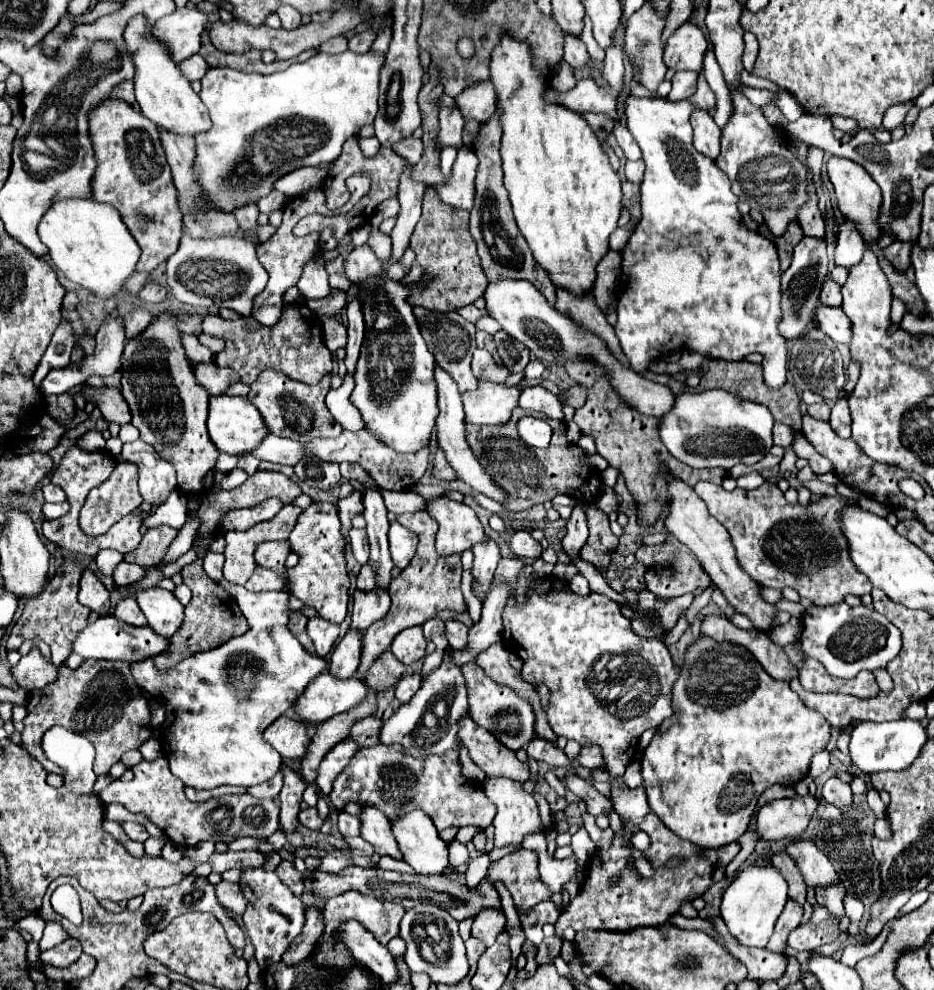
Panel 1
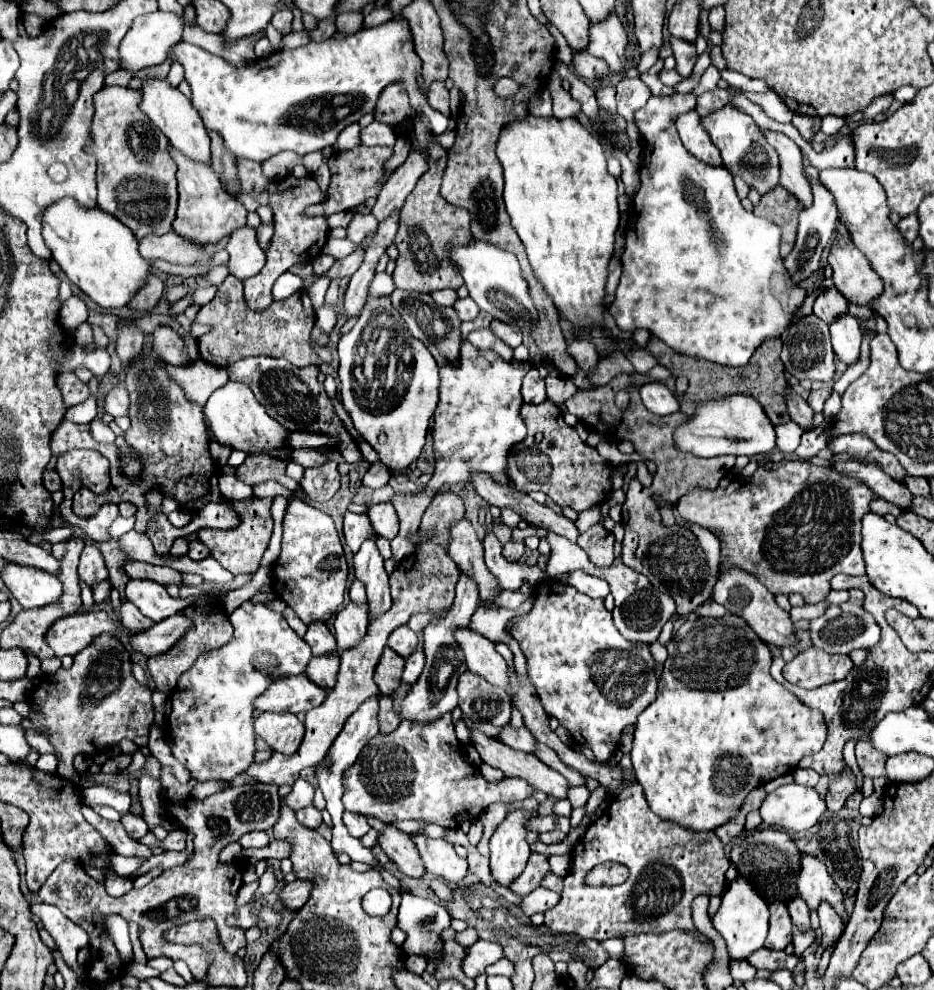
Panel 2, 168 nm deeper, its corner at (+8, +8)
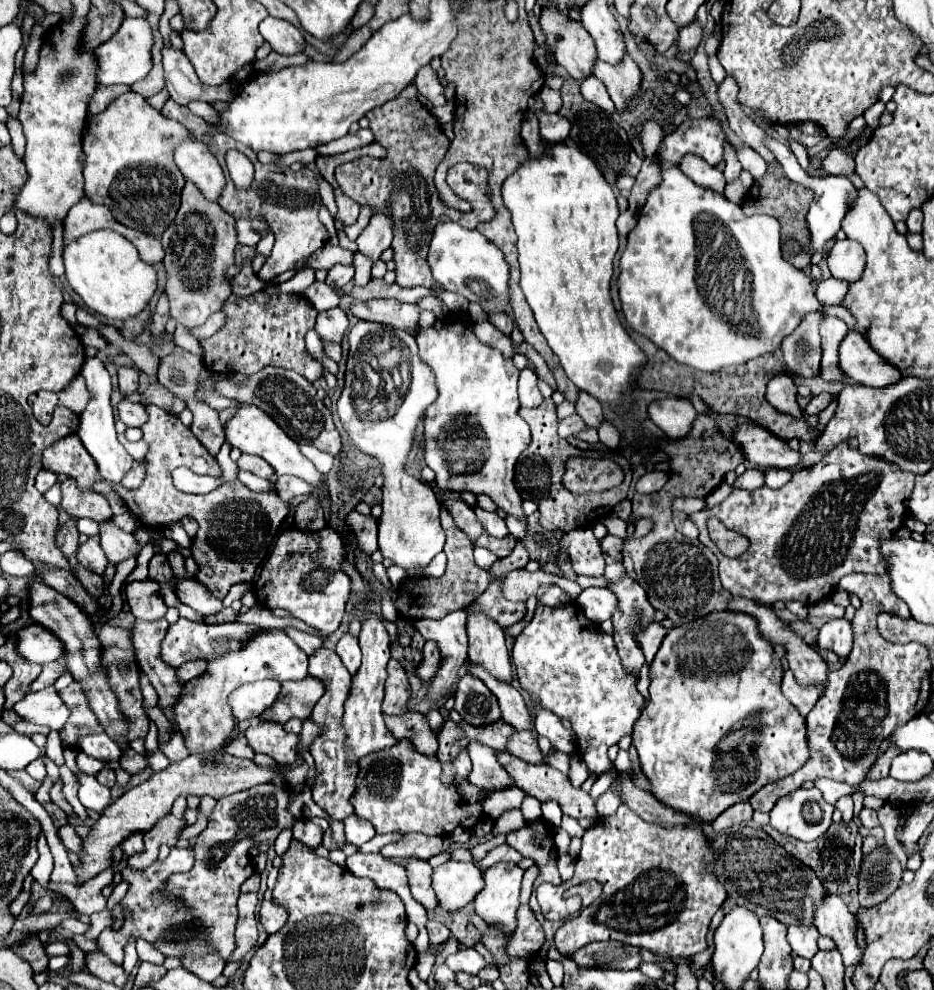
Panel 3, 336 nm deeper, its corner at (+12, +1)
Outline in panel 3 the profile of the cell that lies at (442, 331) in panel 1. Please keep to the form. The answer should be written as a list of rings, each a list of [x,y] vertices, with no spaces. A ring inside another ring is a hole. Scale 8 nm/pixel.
[[[373,299],[373,301],[353,301],[351,313],[365,321],[385,323],[389,327],[411,331],[413,335],[419,329],[419,307],[401,303],[397,299]]]

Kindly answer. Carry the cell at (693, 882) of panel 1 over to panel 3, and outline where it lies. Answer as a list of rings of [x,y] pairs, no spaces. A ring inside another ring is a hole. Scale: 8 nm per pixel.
[[[627,805],[619,807],[619,811],[611,817],[601,817],[597,823],[593,823],[585,831],[583,847],[575,863],[575,875],[563,885],[571,887],[581,881],[595,879],[603,885],[603,893],[577,917],[565,921],[557,929],[555,949],[563,957],[569,957],[573,951],[593,941],[619,941],[619,943],[643,947],[651,953],[659,953],[669,959],[685,959],[707,949],[705,935],[707,935],[711,917],[717,913],[717,909],[725,901],[723,887],[719,887],[717,879],[711,873],[707,873],[713,861],[715,861],[715,855],[699,825],[663,829],[659,825],[645,823]]]

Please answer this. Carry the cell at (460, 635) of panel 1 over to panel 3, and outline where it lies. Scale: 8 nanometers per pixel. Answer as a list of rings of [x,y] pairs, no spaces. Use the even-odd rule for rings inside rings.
[[[469,663],[467,673],[479,677],[495,693],[495,697],[499,699],[499,709],[503,713],[503,719],[511,727],[515,727],[517,731],[531,729],[531,713],[527,709],[523,695],[515,687],[511,687],[507,683],[499,683],[495,677],[487,675],[487,671],[483,671],[479,665],[473,665],[473,663]]]

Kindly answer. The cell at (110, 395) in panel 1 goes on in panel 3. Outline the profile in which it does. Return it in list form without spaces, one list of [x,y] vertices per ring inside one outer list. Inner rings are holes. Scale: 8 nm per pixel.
[[[123,399],[119,403],[119,419],[127,427],[141,427],[147,421],[147,409],[141,403],[133,403],[129,399]]]

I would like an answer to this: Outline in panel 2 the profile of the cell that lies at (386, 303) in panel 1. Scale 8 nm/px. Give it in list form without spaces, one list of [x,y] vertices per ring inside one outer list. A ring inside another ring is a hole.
[[[367,298],[367,304],[355,322],[355,326],[339,340],[339,394],[345,410],[351,414],[353,426],[359,436],[363,436],[379,454],[379,460],[393,472],[407,468],[415,462],[423,450],[425,436],[429,430],[429,420],[439,402],[439,366],[431,352],[421,340],[415,340],[407,332],[405,320],[395,312],[391,298]],[[381,354],[387,354],[387,364],[381,362]]]

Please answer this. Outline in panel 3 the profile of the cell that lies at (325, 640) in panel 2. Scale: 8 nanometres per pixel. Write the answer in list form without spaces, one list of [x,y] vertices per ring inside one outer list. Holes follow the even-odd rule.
[[[319,649],[315,655],[309,657],[309,677],[319,679],[325,687],[323,697],[315,703],[313,713],[311,713],[311,719],[315,719],[315,725],[319,725],[319,729],[321,729],[309,747],[309,753],[313,755],[315,767],[317,767],[313,801],[319,807],[323,807],[331,817],[343,821],[349,815],[353,815],[353,807],[351,807],[349,799],[355,793],[355,779],[359,773],[359,761],[353,761],[353,767],[347,765],[347,761],[345,761],[347,759],[345,727],[341,725],[343,703],[351,689],[351,673],[347,671],[347,667],[343,667],[343,663],[335,651]]]

